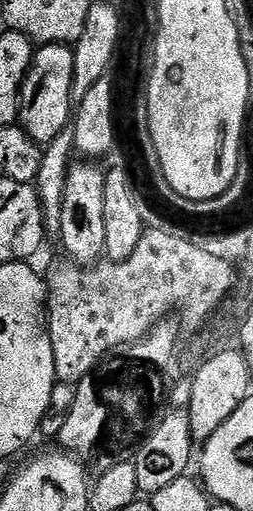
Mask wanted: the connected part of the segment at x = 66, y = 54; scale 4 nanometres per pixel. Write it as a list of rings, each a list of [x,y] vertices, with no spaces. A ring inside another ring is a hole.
[[[50,42],[36,47],[33,63],[25,77],[21,89],[21,117],[19,125],[38,144],[48,144],[55,136],[70,129],[75,114],[73,100],[73,77],[75,76],[75,56],[73,46]]]

